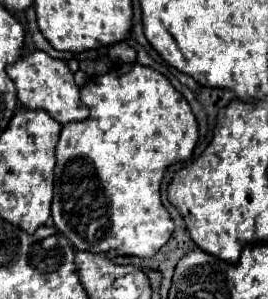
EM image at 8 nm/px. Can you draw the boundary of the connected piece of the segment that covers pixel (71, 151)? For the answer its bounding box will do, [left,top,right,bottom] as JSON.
[53,63,199,257]

